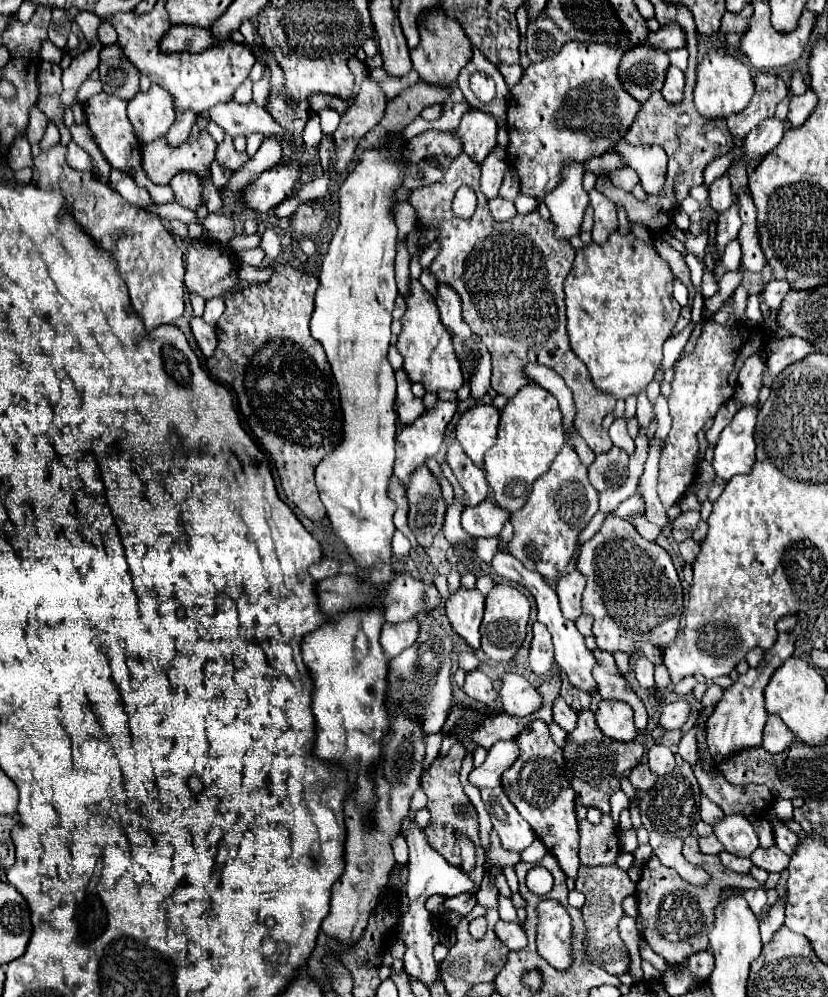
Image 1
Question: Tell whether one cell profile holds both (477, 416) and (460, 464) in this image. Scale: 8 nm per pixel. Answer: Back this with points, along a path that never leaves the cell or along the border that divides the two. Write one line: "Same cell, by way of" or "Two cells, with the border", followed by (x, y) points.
Two cells, with the border (454, 439), (459, 441), (464, 453), (473, 461), (473, 464), (484, 469)

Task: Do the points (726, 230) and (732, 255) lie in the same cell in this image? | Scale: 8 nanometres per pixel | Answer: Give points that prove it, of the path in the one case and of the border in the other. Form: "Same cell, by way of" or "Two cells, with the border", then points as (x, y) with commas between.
Two cells, with the border (721, 256), (724, 254), (724, 249), (726, 245), (732, 240), (738, 238)

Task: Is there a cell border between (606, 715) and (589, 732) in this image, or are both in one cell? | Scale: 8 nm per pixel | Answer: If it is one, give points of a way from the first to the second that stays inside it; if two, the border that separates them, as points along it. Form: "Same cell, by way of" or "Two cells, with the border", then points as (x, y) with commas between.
Two cells, with the border (595, 714), (597, 726), (599, 726), (605, 736), (620, 740), (621, 742), (629, 742), (629, 740), (635, 739)

